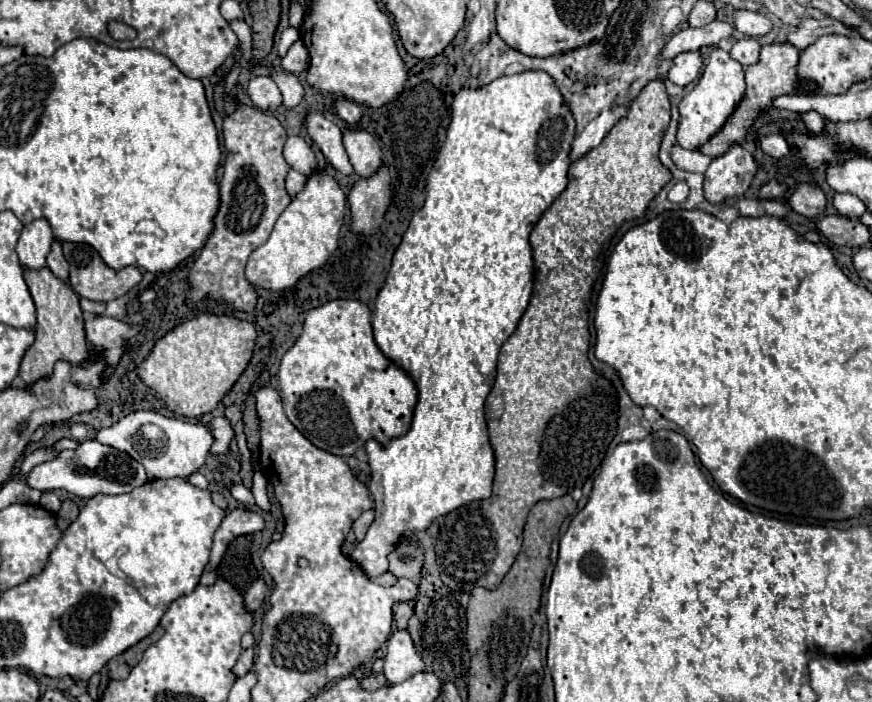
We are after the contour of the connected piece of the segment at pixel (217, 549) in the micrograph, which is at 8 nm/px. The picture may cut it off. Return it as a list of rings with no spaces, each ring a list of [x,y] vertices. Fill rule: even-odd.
[[[235,508],[231,510],[221,526],[217,528],[215,532],[215,538],[213,538],[213,548],[211,548],[211,558],[209,558],[209,564],[207,564],[204,572],[215,569],[225,550],[227,550],[227,544],[241,536],[241,534],[253,534],[253,532],[261,532],[265,528],[265,520],[259,512],[253,512],[253,510],[247,510],[247,508]]]

